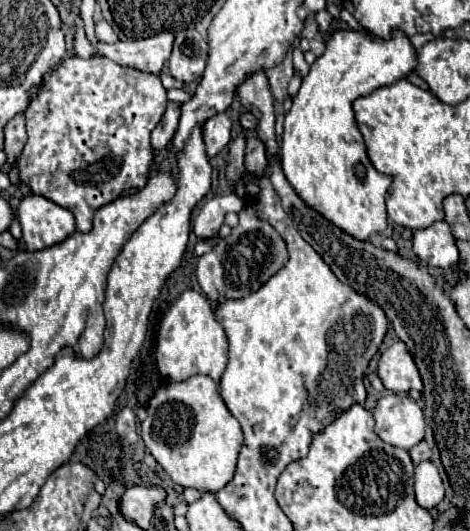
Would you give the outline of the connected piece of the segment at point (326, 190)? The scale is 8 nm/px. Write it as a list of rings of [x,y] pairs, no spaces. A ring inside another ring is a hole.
[[[336,29],[326,39],[324,53],[310,65],[306,77],[302,77],[300,91],[294,97],[294,103],[284,119],[284,135],[282,135],[282,169],[290,185],[302,197],[302,201],[338,225],[342,231],[356,239],[370,239],[382,233],[388,225],[384,197],[390,187],[390,177],[382,175],[374,169],[366,155],[366,145],[362,133],[358,131],[358,123],[354,119],[352,103],[358,97],[364,97],[380,87],[386,87],[398,79],[408,77],[408,73],[416,71],[418,55],[412,47],[410,39],[394,29],[390,41],[374,41],[370,33],[352,31],[352,29]]]

